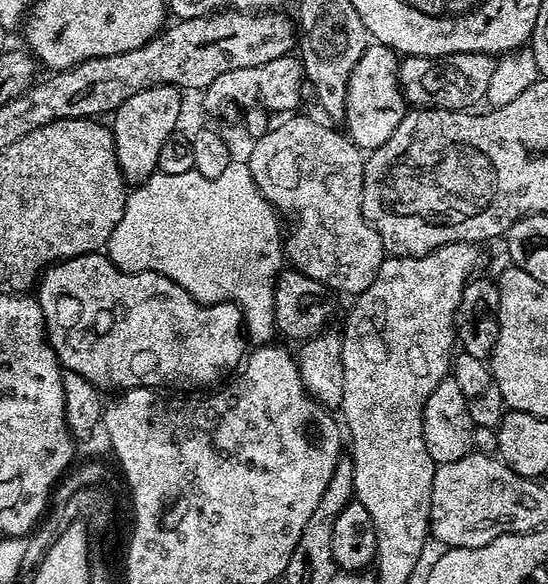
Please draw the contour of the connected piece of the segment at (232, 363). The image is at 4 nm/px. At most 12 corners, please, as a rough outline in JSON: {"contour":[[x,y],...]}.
{"contour":[[102,253],[43,271],[59,364],[106,393],[237,372],[235,303]]}

